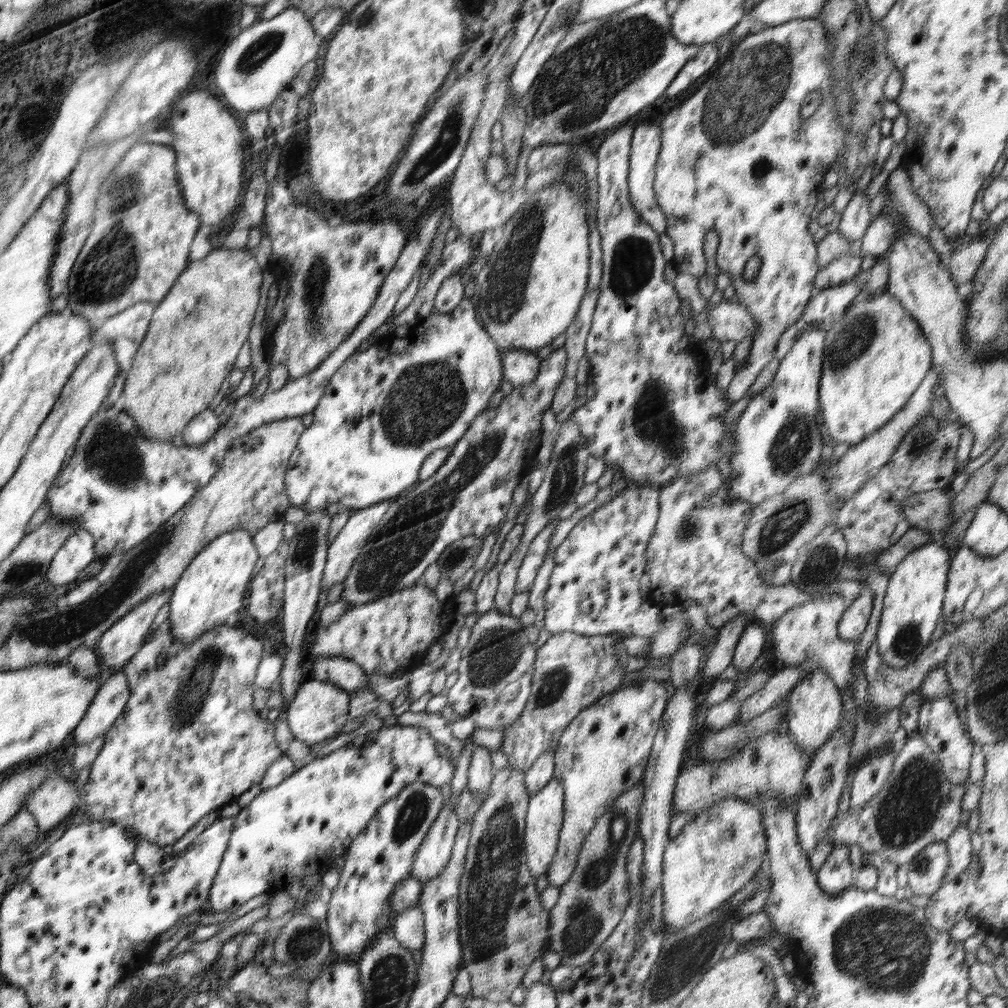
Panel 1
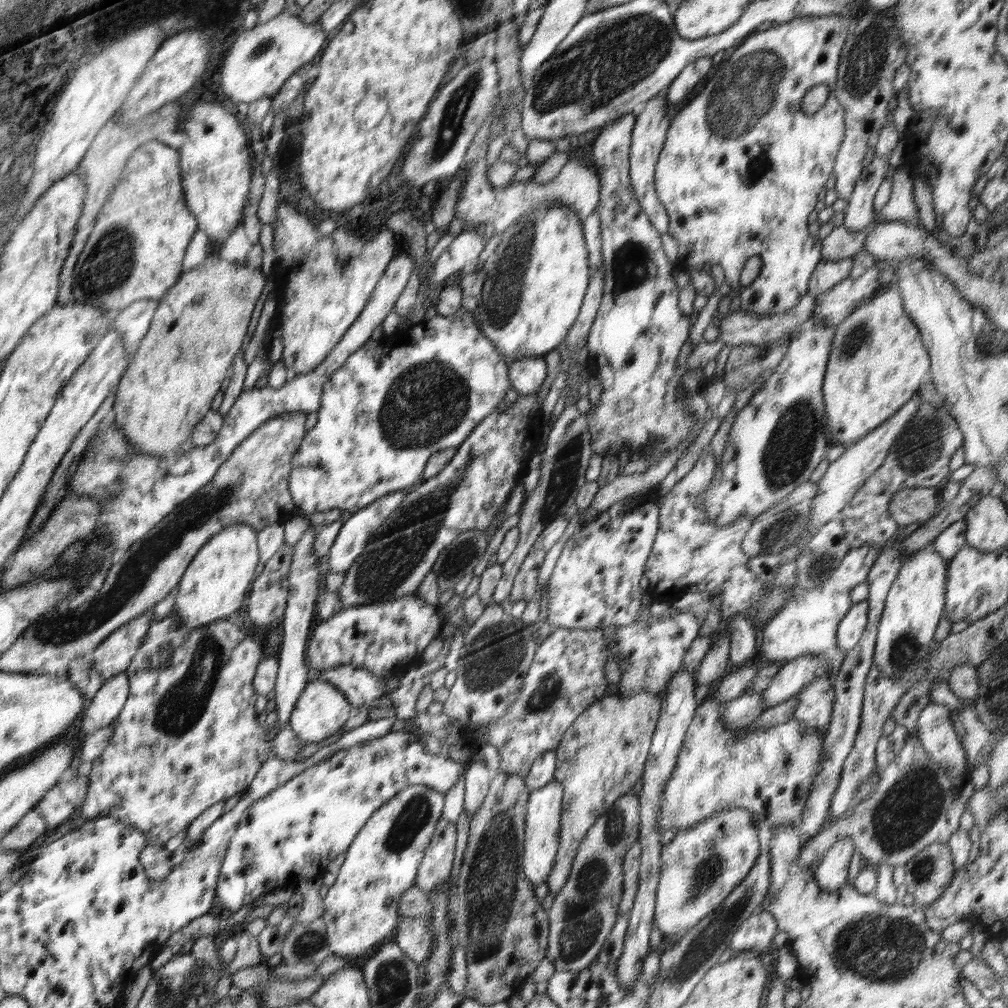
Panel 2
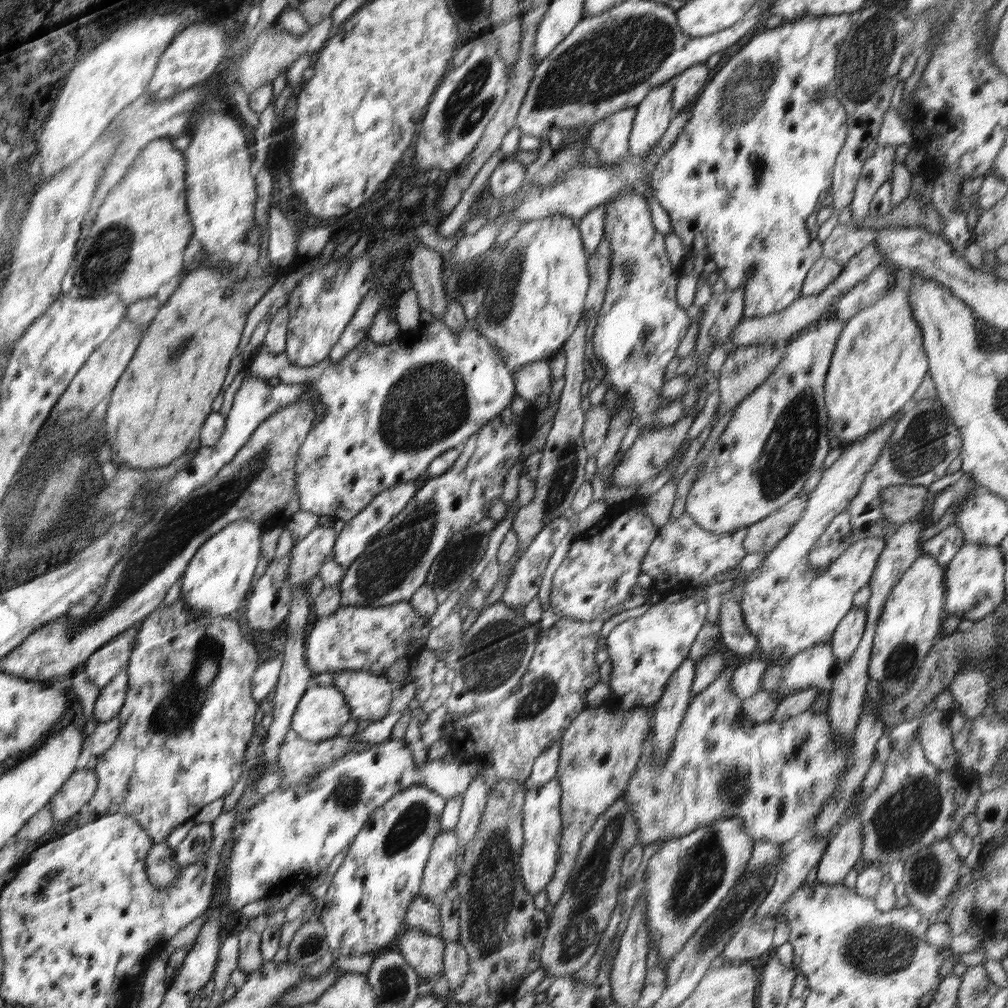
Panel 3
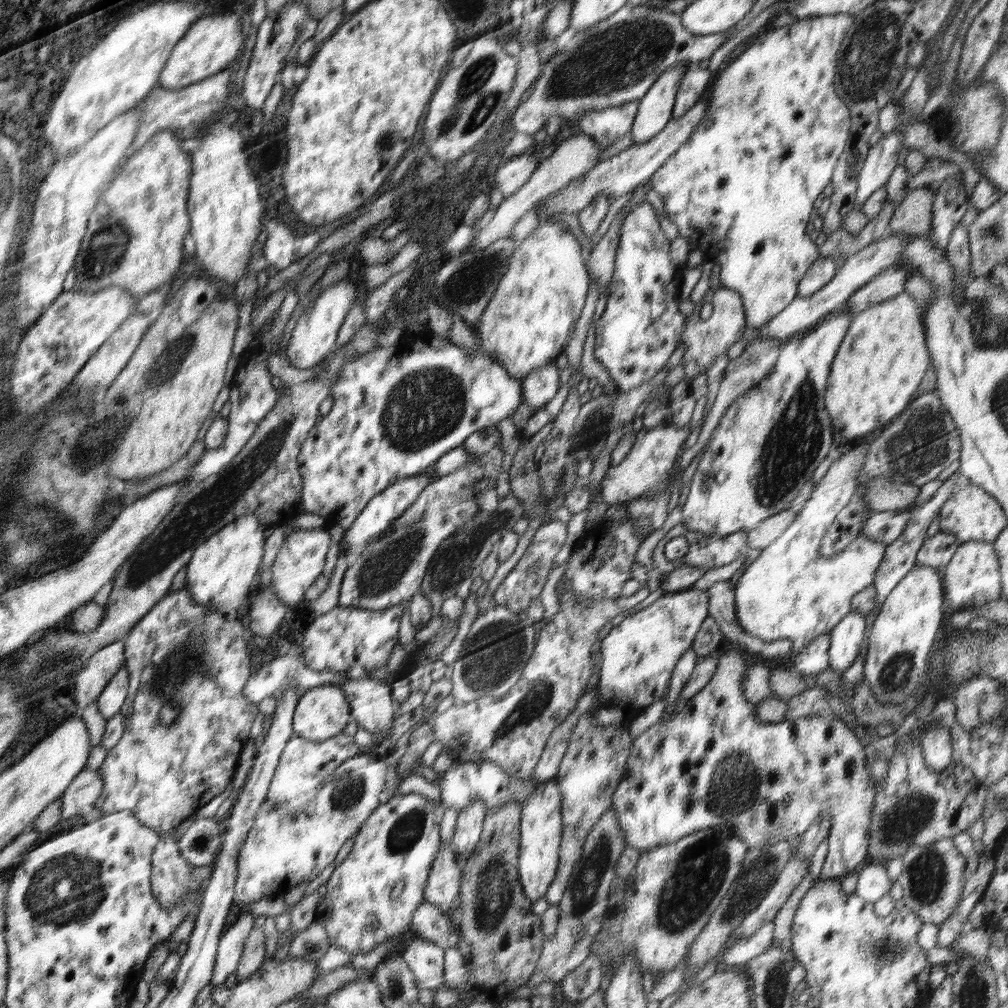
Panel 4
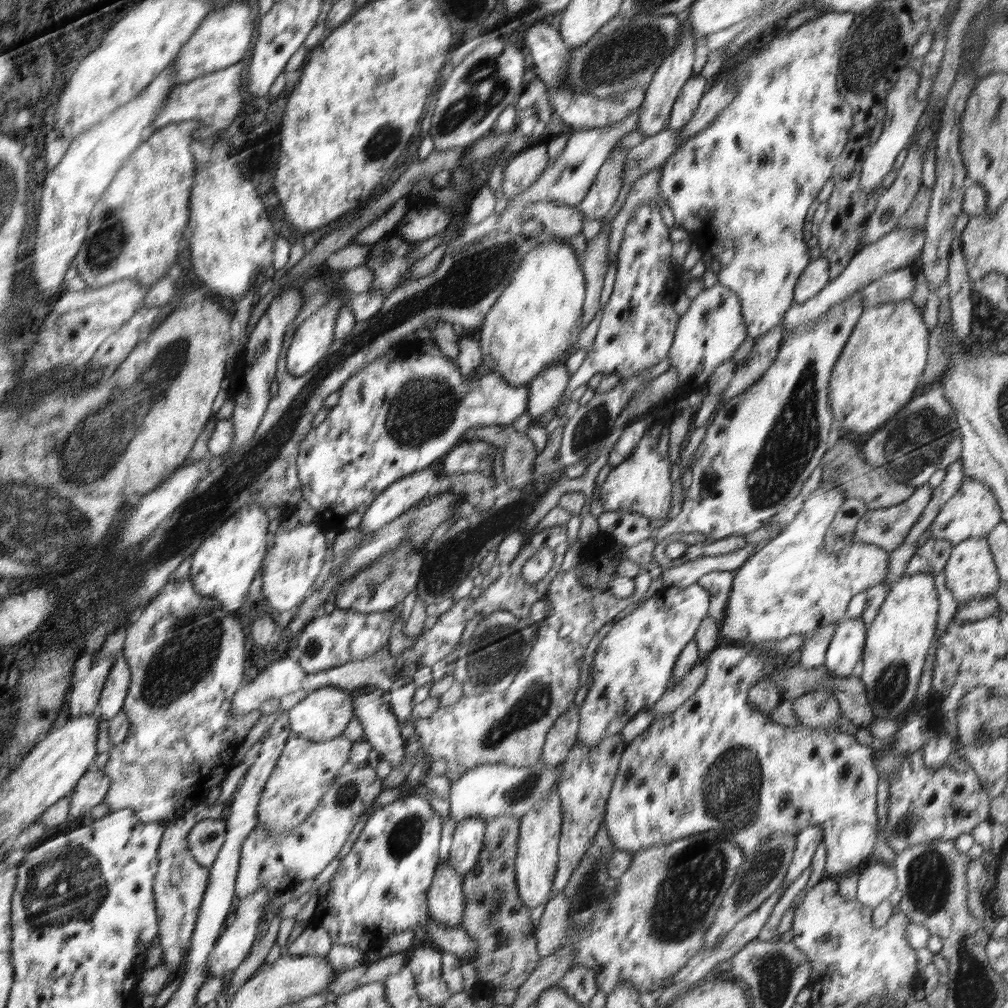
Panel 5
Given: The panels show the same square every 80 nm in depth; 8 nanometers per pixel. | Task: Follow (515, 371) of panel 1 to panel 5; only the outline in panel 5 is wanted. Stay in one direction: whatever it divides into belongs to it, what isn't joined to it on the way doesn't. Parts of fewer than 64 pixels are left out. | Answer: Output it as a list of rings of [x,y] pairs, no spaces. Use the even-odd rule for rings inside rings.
[[[565,364],[545,369],[526,386],[529,390],[528,408],[532,419],[542,416],[560,402],[571,375]]]

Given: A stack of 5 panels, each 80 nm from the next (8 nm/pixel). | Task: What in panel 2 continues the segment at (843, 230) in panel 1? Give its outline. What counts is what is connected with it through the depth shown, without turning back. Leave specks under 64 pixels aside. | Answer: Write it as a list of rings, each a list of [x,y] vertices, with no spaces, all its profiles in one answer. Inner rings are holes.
[[[877,156],[868,168],[863,170],[848,200],[848,208],[846,208],[842,225],[846,230],[862,232],[862,230],[868,229],[872,220],[877,217],[872,202],[874,194],[888,170],[887,166],[887,156]]]

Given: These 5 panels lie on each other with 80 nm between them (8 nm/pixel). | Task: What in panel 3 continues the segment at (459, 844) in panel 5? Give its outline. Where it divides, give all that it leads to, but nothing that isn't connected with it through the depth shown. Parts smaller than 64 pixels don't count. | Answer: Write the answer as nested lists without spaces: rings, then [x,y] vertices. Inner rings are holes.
[[[477,774],[463,794],[461,813],[455,827],[458,844],[466,847],[466,844],[474,838],[477,826],[485,811],[488,795],[489,790],[485,784],[485,778],[481,774]]]

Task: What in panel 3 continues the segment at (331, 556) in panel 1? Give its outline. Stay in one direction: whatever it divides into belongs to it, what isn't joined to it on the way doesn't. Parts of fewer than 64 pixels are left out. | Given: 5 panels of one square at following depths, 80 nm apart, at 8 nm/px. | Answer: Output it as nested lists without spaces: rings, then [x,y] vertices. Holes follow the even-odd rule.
[[[410,481],[398,483],[380,492],[363,508],[358,515],[350,522],[346,522],[341,532],[336,539],[336,546],[334,550],[334,562],[343,569],[347,569],[352,565],[352,562],[366,550],[366,547],[376,539],[377,534],[394,518],[404,507],[411,501],[417,490],[422,485],[422,481]]]

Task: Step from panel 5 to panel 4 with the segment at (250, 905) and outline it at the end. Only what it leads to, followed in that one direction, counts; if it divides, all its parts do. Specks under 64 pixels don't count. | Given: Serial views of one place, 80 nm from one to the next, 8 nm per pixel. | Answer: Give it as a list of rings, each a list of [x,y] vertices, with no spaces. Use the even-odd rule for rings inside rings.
[[[249,907],[237,910],[239,917],[236,922],[221,936],[211,976],[216,989],[224,985],[226,978],[235,972],[240,962],[246,939],[255,923],[255,916],[248,911]]]

